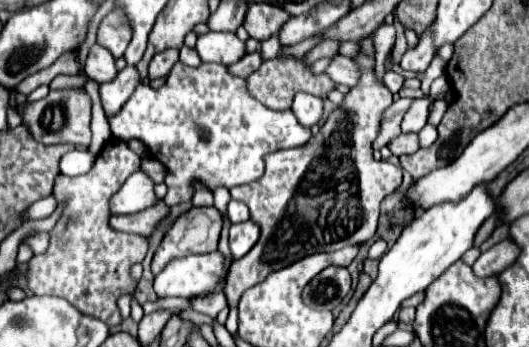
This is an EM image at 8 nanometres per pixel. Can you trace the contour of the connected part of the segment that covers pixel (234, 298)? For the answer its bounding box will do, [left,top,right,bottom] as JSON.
[224,36,402,306]

